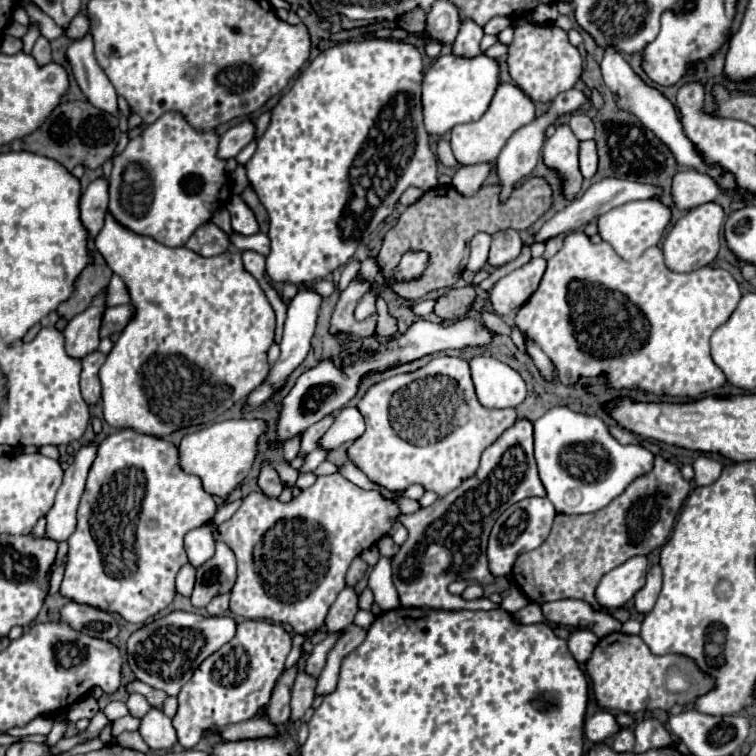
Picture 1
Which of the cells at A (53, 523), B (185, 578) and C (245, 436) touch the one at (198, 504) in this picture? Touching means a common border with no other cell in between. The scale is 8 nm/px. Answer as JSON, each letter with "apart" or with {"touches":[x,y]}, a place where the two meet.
{"A":{"touches":[82,492]},"B":{"touches":[176,576]},"C":{"touches":[194,475]}}

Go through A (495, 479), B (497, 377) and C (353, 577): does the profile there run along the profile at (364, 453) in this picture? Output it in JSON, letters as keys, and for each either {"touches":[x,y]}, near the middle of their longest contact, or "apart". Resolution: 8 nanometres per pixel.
{"A":{"touches":[479,463]},"B":{"touches":[478,398]},"C":"apart"}

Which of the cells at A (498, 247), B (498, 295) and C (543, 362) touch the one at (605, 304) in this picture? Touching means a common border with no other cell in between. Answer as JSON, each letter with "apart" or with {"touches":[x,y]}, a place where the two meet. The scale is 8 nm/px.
{"A":"apart","B":{"touches":[535,289]},"C":{"touches":[542,350]}}

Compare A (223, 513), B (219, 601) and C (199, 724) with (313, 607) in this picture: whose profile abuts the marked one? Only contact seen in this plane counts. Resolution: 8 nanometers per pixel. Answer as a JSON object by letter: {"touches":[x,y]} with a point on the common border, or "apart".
{"A":{"touches":[232,514]},"B":{"touches":[229,603]},"C":{"touches":[260,619]}}

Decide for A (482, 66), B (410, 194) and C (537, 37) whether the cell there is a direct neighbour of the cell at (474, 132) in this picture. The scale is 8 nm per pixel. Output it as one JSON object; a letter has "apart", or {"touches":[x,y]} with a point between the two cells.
{"A":{"touches":[482,114]},"B":"apart","C":{"touches":[526,94]}}

